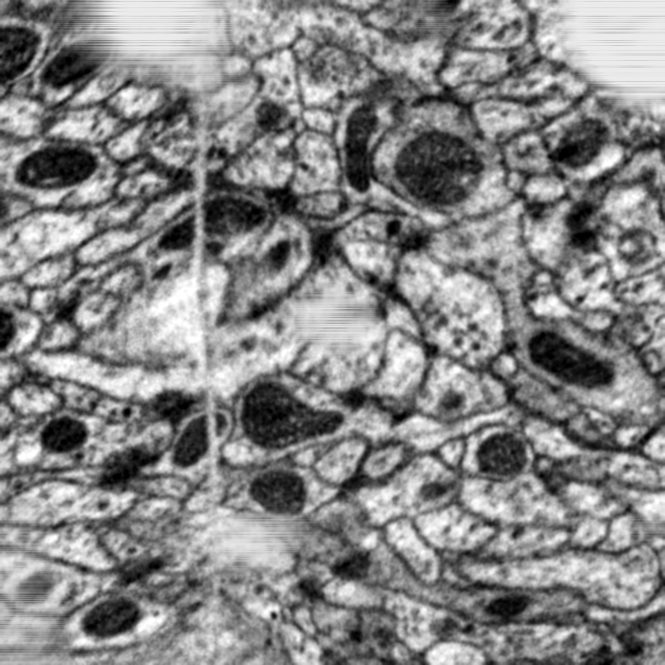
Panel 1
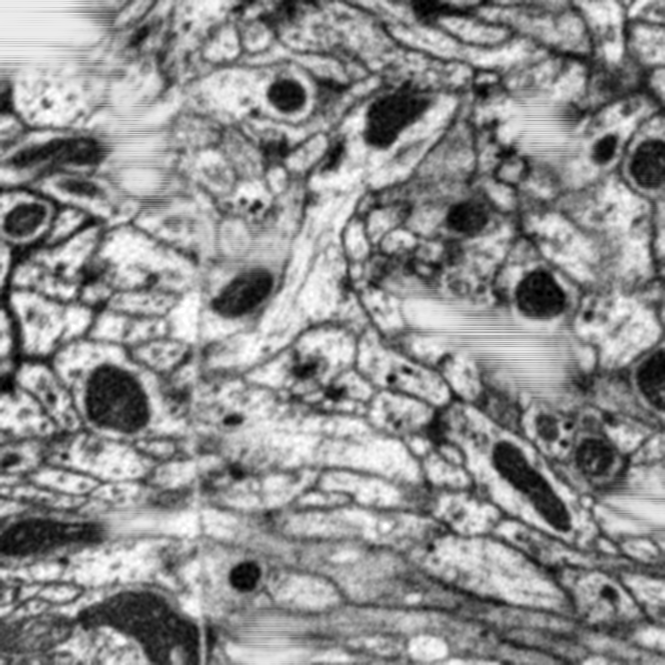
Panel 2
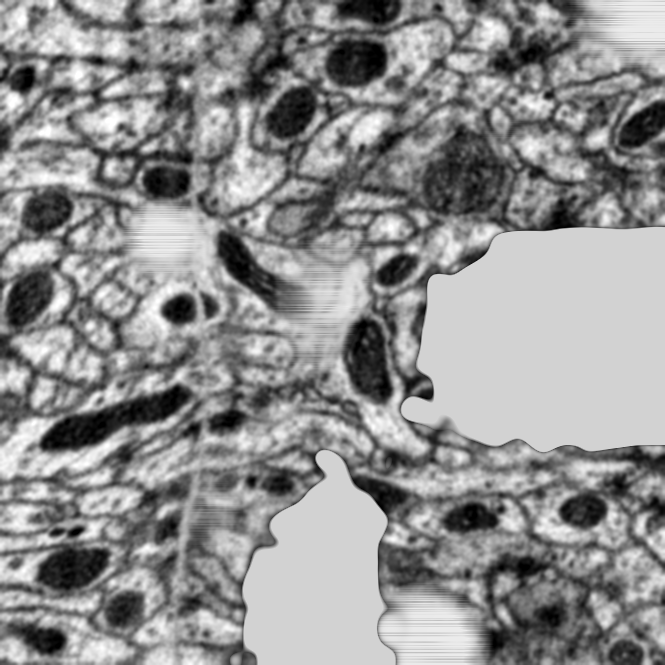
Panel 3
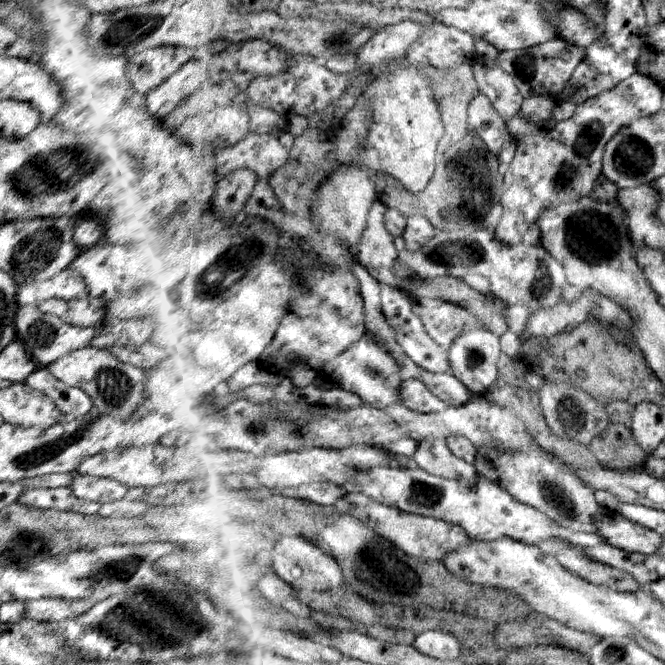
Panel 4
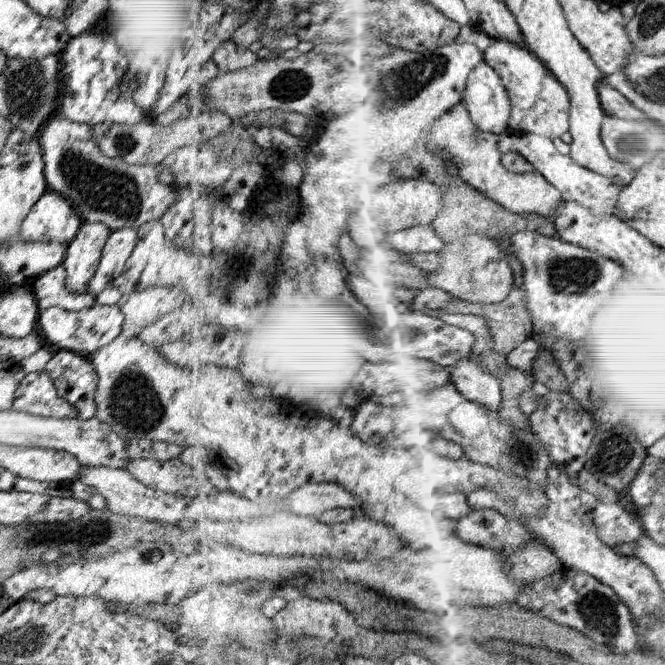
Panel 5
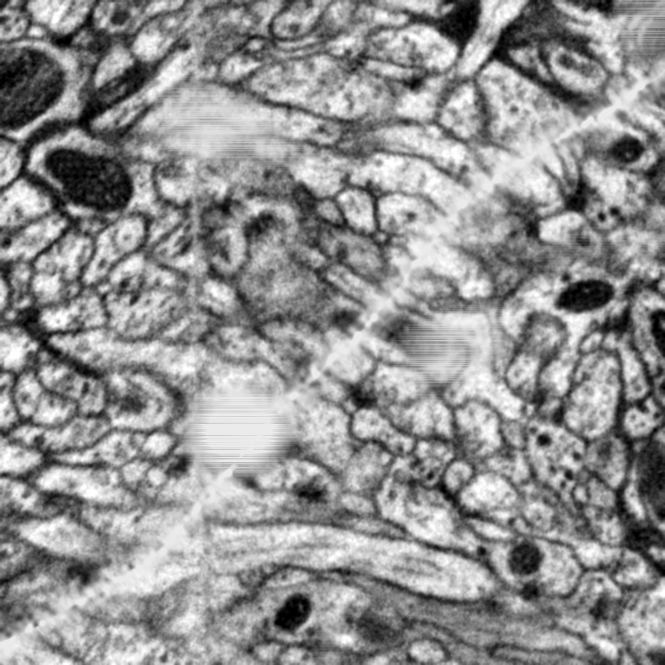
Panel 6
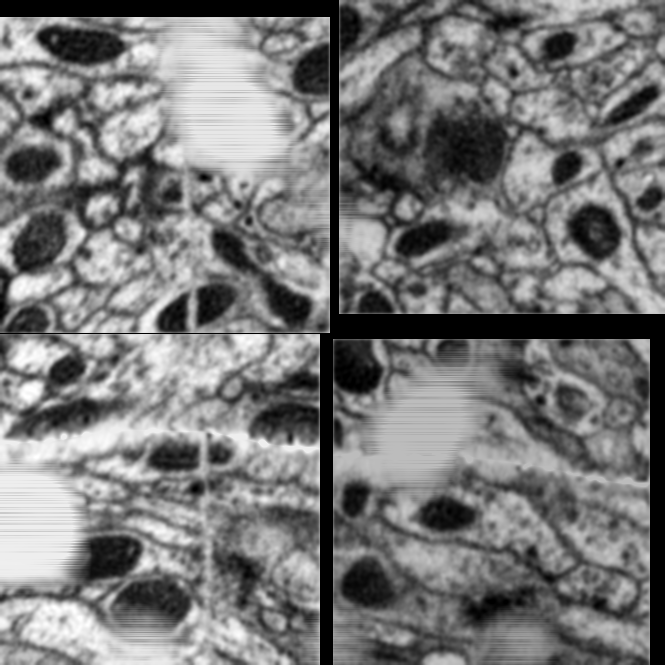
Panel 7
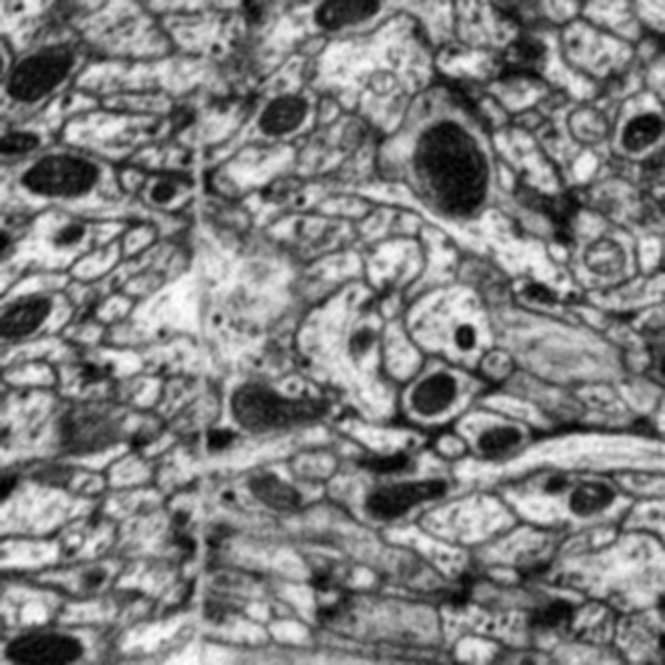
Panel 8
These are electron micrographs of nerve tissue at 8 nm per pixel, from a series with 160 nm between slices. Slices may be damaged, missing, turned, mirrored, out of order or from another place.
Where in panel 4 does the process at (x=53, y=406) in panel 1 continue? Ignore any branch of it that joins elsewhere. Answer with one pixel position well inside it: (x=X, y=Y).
(x=14, y=363)

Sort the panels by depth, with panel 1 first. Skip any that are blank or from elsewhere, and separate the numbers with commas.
1, 8, 3, 7, 4, 2, 5, 6

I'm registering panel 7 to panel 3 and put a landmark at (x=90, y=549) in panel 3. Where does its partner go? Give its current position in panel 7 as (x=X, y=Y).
(x=108, y=538)

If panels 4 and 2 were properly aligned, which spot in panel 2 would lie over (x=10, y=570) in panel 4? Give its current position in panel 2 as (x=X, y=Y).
(x=17, y=556)

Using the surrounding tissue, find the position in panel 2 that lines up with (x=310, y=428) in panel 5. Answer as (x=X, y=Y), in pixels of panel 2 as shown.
(x=314, y=414)

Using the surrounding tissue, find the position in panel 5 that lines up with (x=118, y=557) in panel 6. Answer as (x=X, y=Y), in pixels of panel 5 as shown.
(x=124, y=549)

